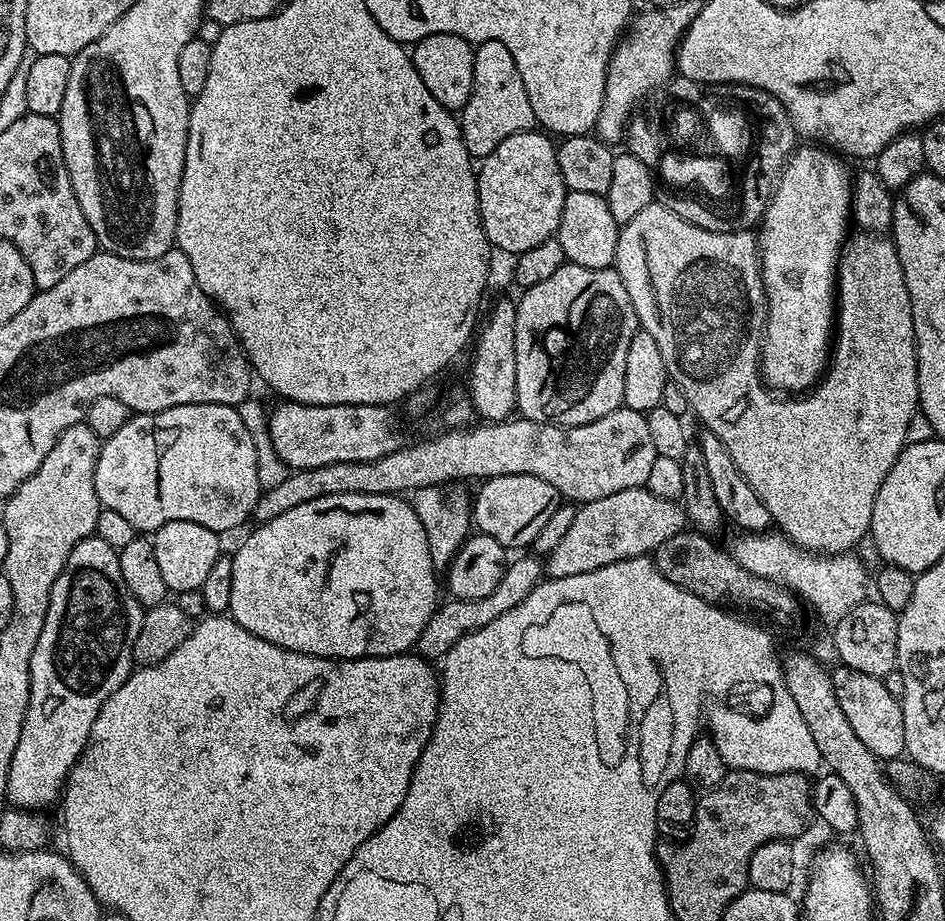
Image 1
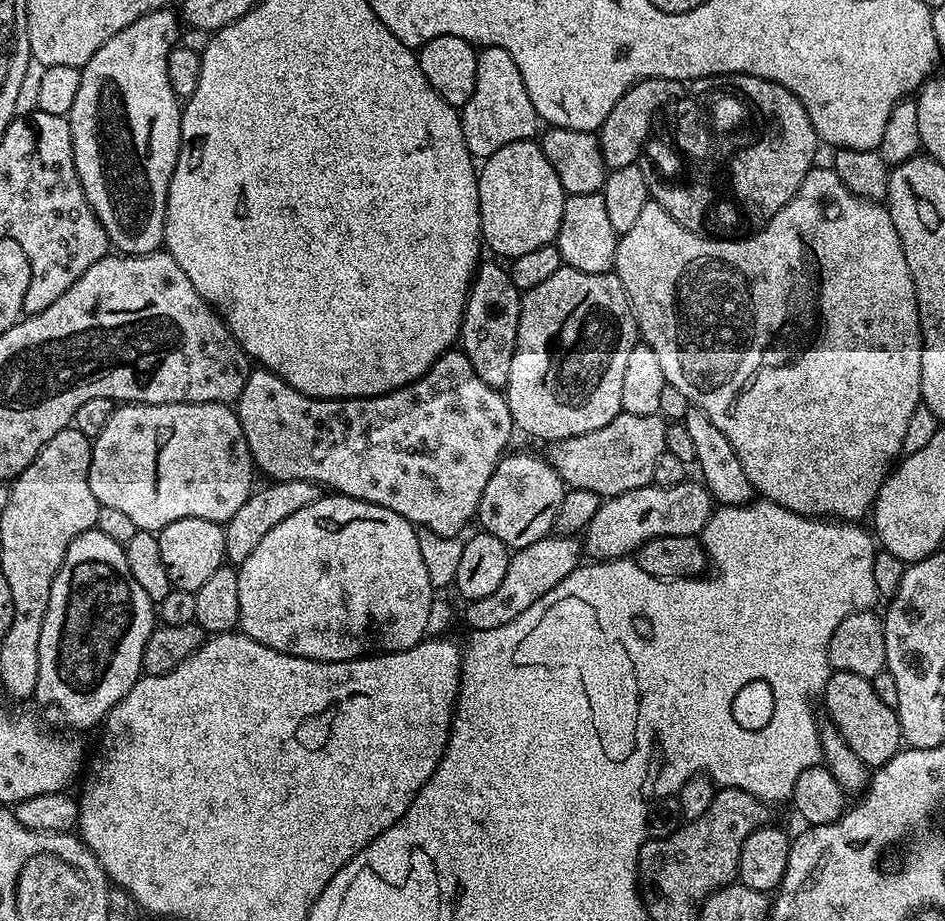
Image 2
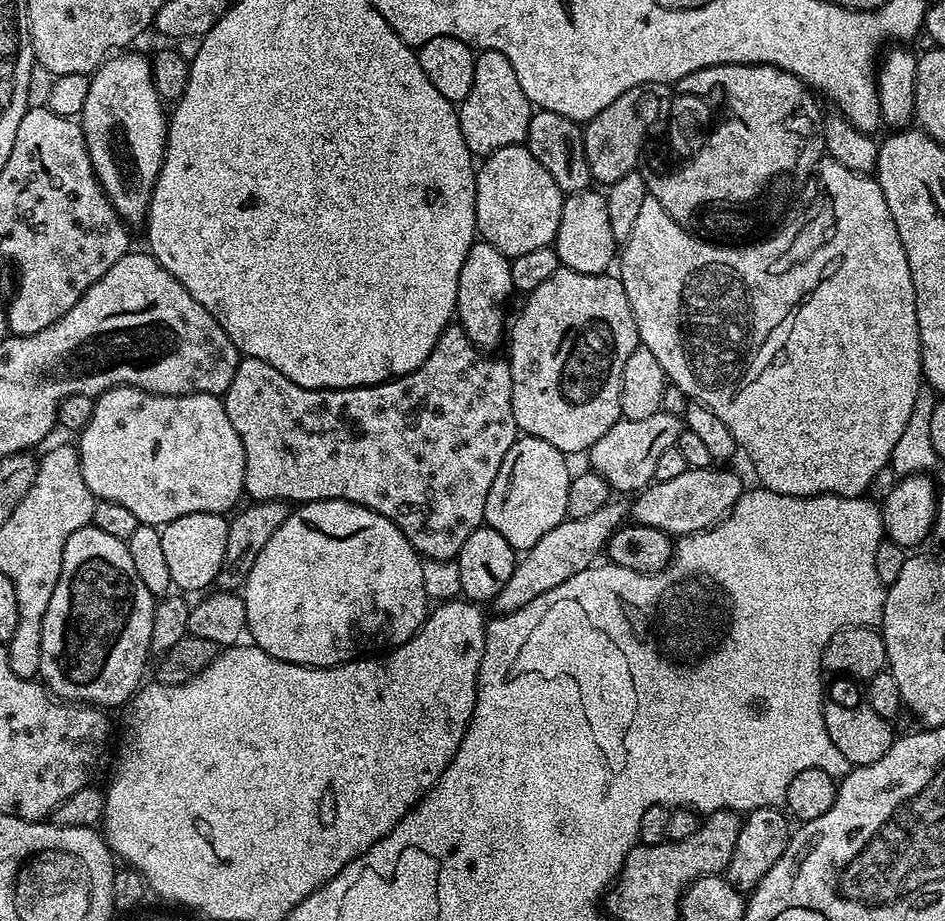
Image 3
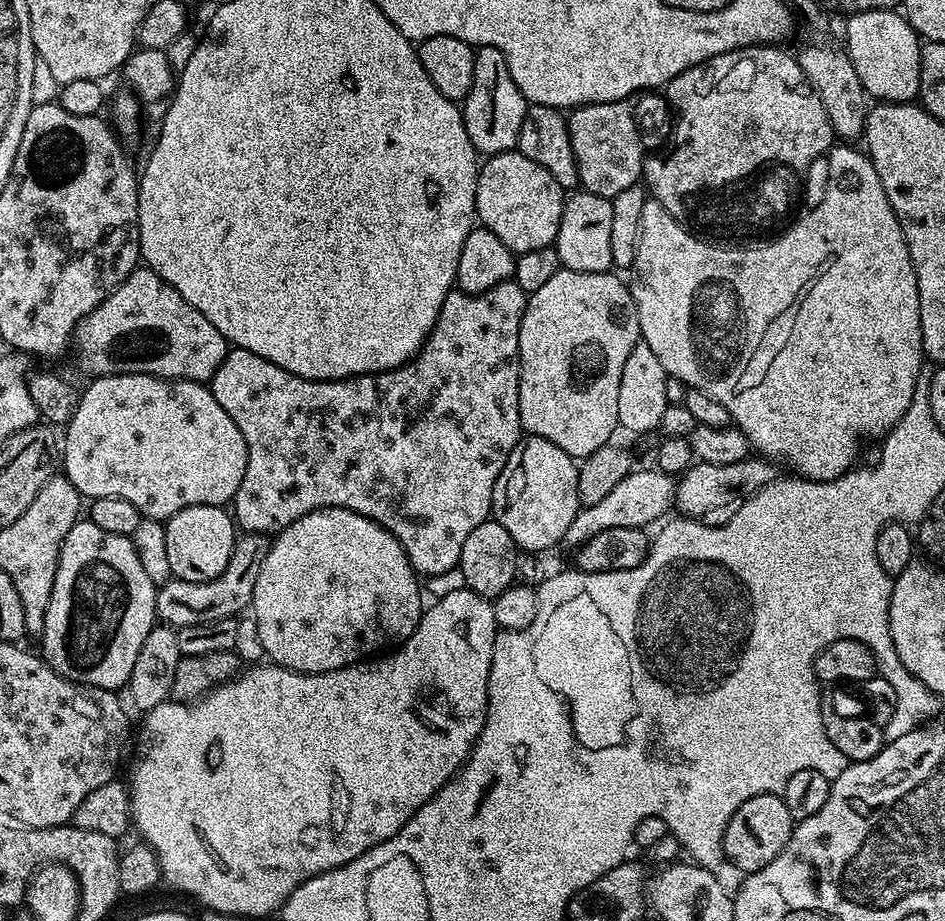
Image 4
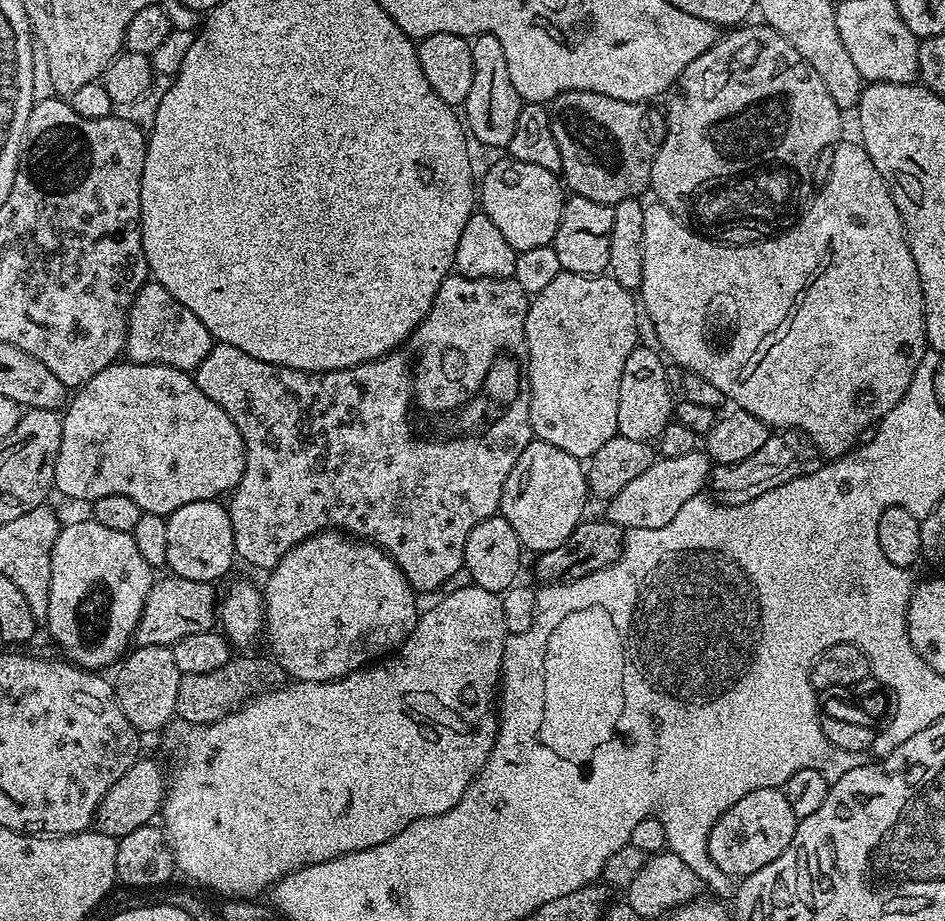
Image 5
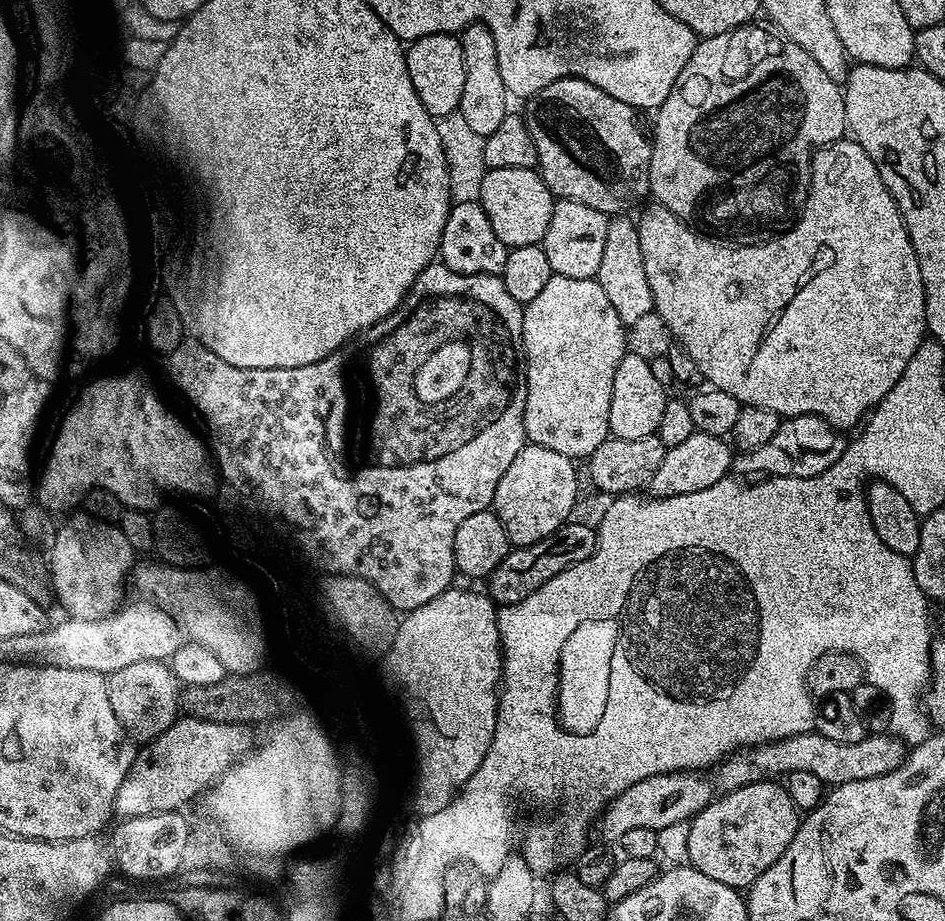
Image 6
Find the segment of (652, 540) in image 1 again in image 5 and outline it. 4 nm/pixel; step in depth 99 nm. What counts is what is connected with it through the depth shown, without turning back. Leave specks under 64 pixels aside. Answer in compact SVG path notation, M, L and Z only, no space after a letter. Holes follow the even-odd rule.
M780 430L768 435L766 443L755 454L750 454L750 458L742 458L742 462L733 464L715 465L710 477L710 492L721 504L750 502L750 498L758 498L758 494L766 494L766 490L774 490L774 486L782 486L782 482L814 474L814 470L818 470L821 463L820 451L804 433Z

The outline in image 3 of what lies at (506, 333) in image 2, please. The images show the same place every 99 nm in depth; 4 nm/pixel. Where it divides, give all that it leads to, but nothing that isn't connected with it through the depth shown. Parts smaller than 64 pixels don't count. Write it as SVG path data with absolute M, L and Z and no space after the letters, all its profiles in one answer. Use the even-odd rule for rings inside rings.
M477 239L476 243L470 246L466 254L466 262L462 262L462 274L458 274L458 298L456 299L455 319L459 327L464 329L464 333L470 338L474 347L482 352L491 353L492 348L500 344L500 339L506 336L506 320L504 324L504 303L508 300L508 295L513 295L514 289L510 278L509 257L502 255L494 246L487 244L485 240Z

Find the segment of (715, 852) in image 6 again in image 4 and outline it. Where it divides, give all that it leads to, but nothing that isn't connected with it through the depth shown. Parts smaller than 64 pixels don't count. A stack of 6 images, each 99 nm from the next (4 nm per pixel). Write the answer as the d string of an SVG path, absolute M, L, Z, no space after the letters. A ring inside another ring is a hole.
M758 794L758 798L750 798L750 802L742 802L730 818L724 831L722 847L724 858L733 869L737 868L740 874L762 870L790 842L794 821L790 818L790 810L786 810L786 802L780 794Z

